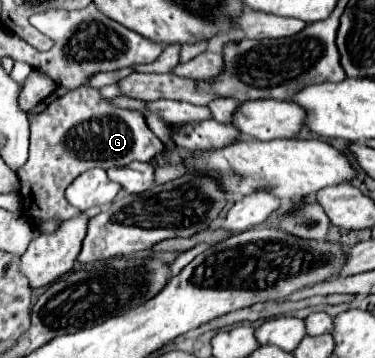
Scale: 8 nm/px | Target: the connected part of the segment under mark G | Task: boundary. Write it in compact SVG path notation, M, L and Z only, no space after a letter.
M92 86L70 90L68 94L52 100L44 112L30 118L30 156L18 170L24 212L34 216L36 230L50 218L74 218L80 210L64 198L64 192L74 178L90 168L108 170L114 166L128 166L134 160L150 162L164 148L140 112L110 104L110 100Z

